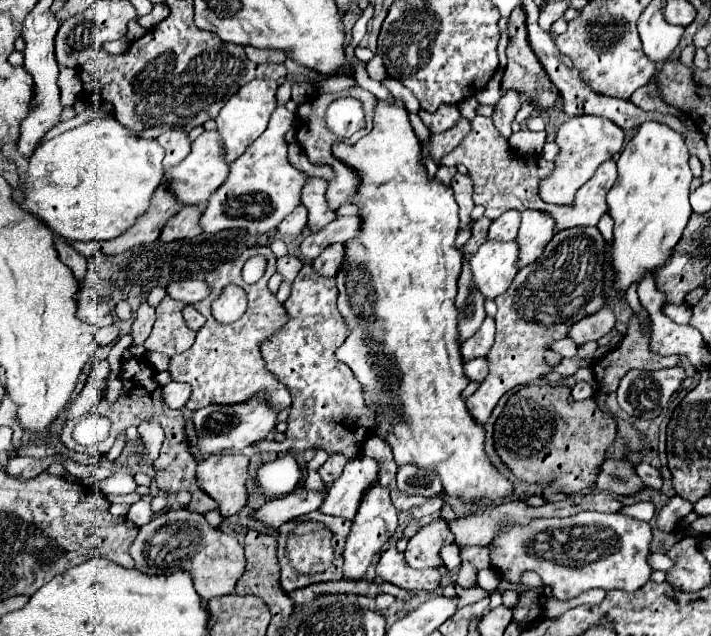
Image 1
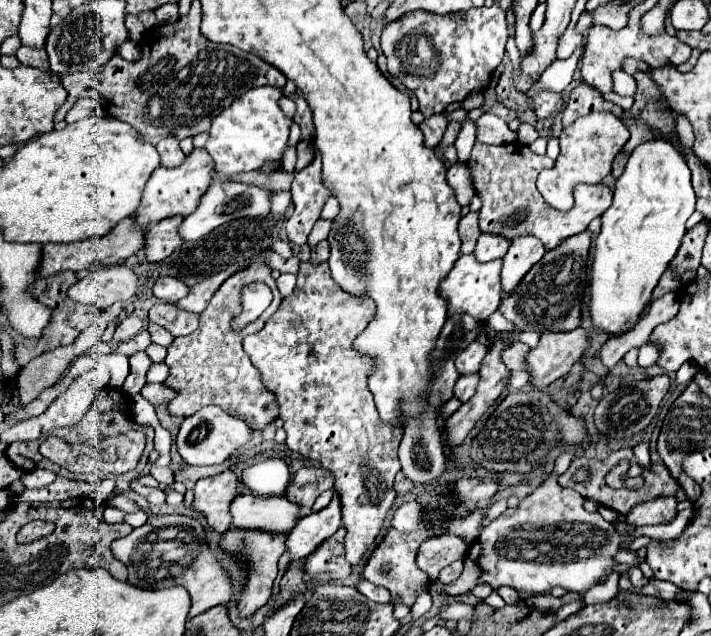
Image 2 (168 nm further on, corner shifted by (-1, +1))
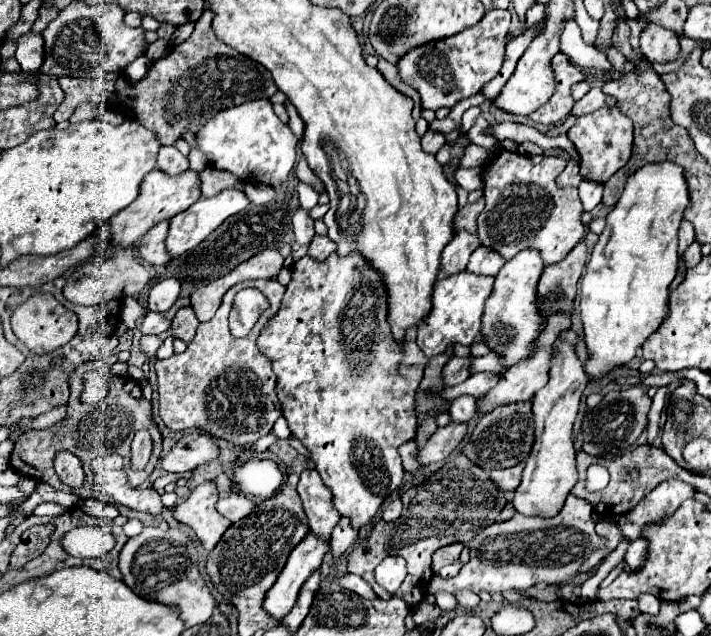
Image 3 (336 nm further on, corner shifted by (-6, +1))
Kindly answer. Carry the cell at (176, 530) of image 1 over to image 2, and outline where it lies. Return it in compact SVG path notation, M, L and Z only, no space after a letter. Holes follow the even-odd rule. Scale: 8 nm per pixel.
M145 523L133 529L127 537L117 539L111 549L115 557L121 559L129 569L129 583L143 589L165 589L173 585L183 585L191 595L191 617L207 611L215 605L225 605L233 597L233 579L231 573L215 557L213 549L207 543L207 531L201 523L195 527L171 525L153 529L151 523Z

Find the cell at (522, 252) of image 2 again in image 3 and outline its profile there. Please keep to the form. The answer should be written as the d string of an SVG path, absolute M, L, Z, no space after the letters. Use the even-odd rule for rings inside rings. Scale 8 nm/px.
M524 249L514 259L506 261L494 279L492 297L484 303L480 337L482 343L502 359L502 367L512 367L526 361L536 351L536 337L546 323L546 315L536 305L536 285L544 271L544 263L538 251Z

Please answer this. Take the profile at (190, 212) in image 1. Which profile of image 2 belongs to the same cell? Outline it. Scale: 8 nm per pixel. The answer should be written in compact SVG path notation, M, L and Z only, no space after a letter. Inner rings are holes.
M177 215L177 217L167 217L149 227L145 235L147 261L161 261L183 245L183 239L179 235L179 223L183 223L183 217Z

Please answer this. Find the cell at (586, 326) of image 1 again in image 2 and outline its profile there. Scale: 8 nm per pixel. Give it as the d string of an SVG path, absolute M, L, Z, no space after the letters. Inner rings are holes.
M583 327L565 333L543 333L539 345L527 355L529 373L533 375L531 383L537 389L545 389L549 383L565 377L589 347L591 339Z

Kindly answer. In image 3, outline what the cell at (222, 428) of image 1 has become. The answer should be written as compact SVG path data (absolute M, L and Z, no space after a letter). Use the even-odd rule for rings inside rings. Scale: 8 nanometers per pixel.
M190 433L176 441L170 451L160 457L160 469L168 473L184 473L200 465L208 465L216 457L218 447L208 433Z

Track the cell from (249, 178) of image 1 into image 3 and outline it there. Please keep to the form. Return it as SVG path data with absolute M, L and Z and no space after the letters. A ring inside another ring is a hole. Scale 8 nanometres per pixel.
M228 189L228 191L222 191L222 193L214 195L214 197L198 199L192 207L188 207L186 211L182 211L180 215L174 215L170 219L170 231L168 231L168 237L166 237L166 251L168 251L170 259L178 259L186 251L200 245L224 219L228 219L230 215L240 213L240 211L244 211L248 207L250 207L250 201L238 189Z

